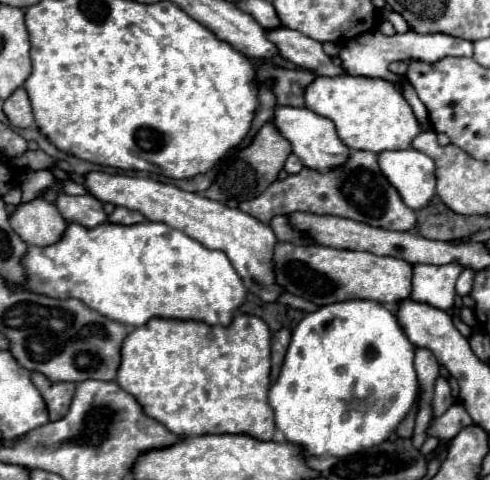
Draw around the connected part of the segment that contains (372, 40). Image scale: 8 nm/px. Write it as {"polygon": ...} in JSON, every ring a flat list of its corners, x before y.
{"polygon":[[368,31,362,33,350,41,346,41,340,49,340,59,342,67,350,75,362,75,362,77,380,77,388,79,388,63,392,61,426,61,426,63,436,63,442,57,472,57,472,41,444,35,444,33,430,33,430,35,420,35,414,31,408,31,404,35,392,35,386,37,380,31]]}

